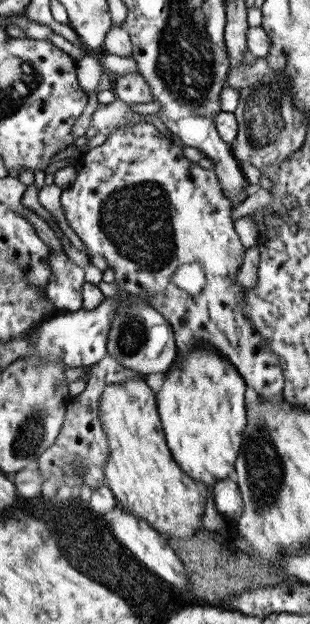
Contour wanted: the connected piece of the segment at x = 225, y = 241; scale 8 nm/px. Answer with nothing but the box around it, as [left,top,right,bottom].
[61,124,285,403]

